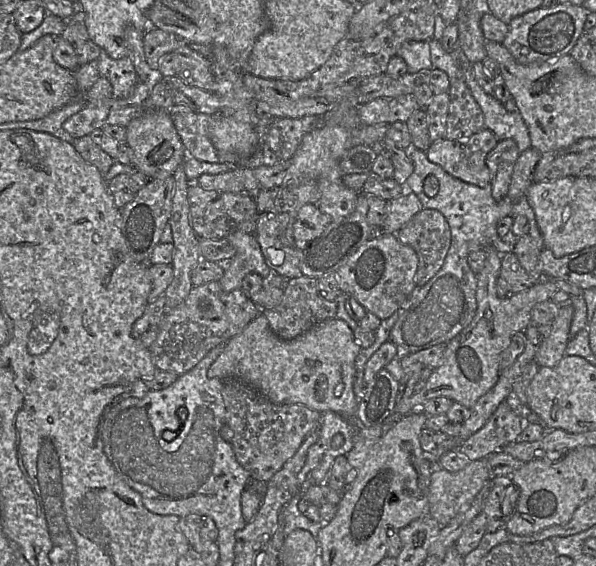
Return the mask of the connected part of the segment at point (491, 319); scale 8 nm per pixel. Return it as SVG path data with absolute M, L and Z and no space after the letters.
M493 247L484 248L486 260L484 268L477 274L477 311L472 322L447 343L441 365L434 369L424 388L411 398L394 408L382 423L382 435L405 416L420 411L423 404L432 398L447 397L467 408L473 407L478 399L487 393L498 381L501 373L499 365L502 353L509 346L512 337L532 323L532 308L543 301L552 300L559 290L555 279L545 278L529 289L501 298L496 293L496 282L500 276L501 254Z

